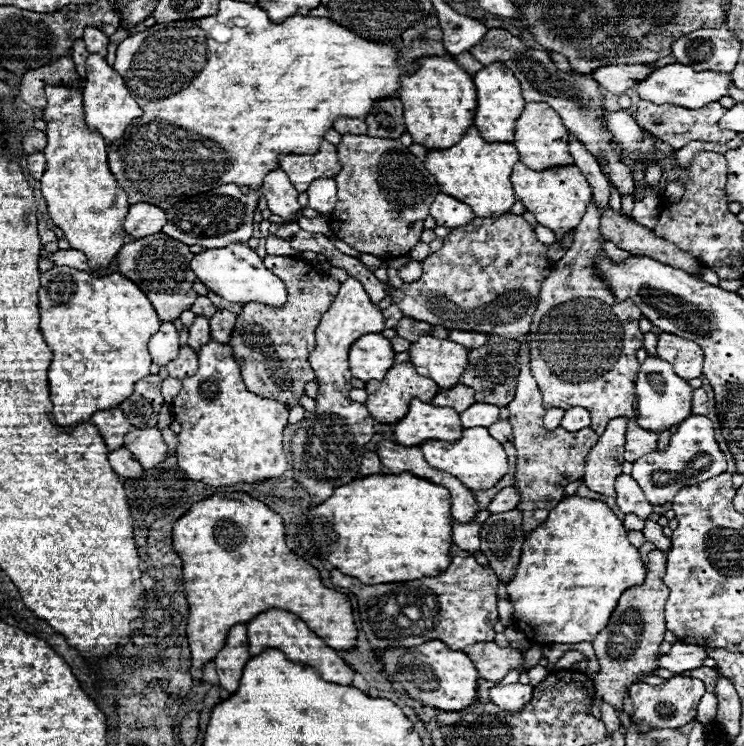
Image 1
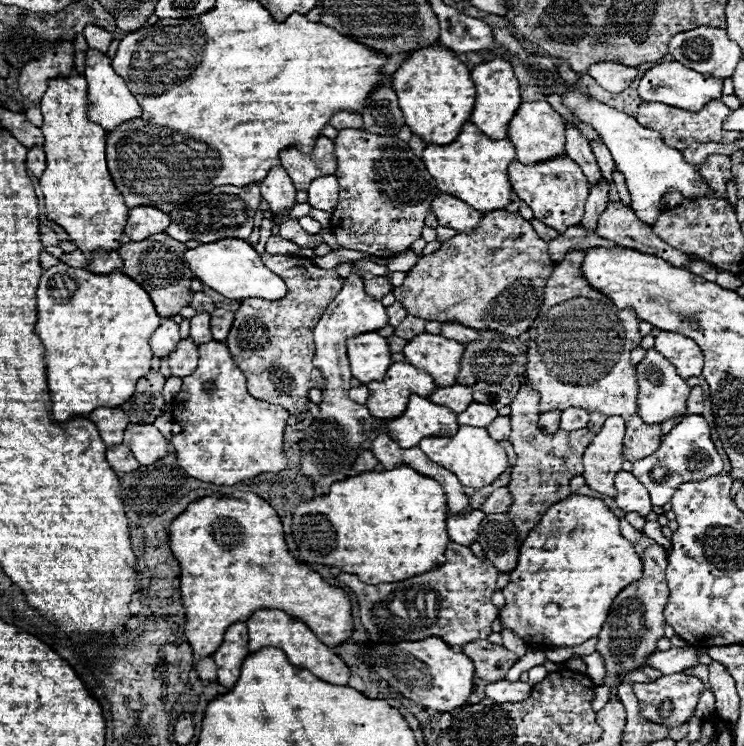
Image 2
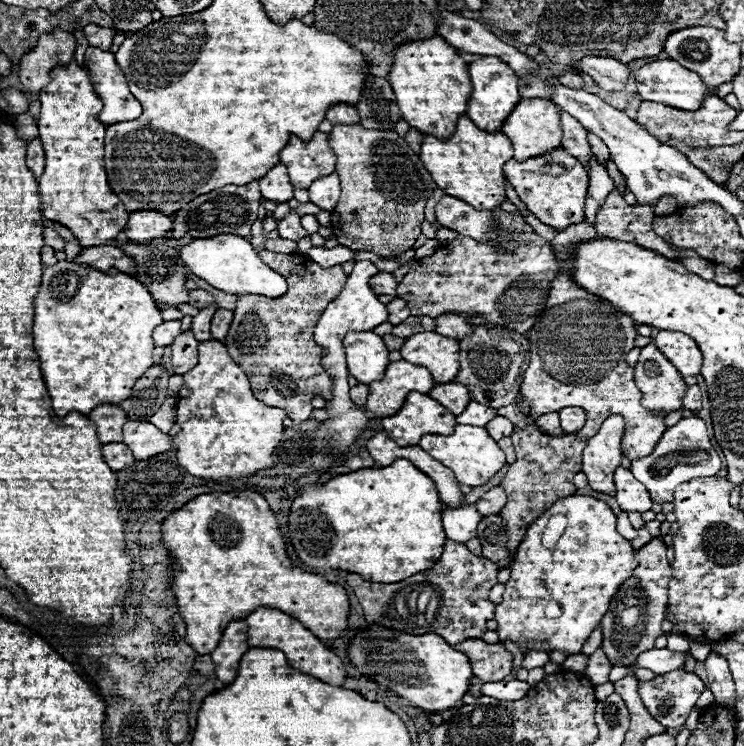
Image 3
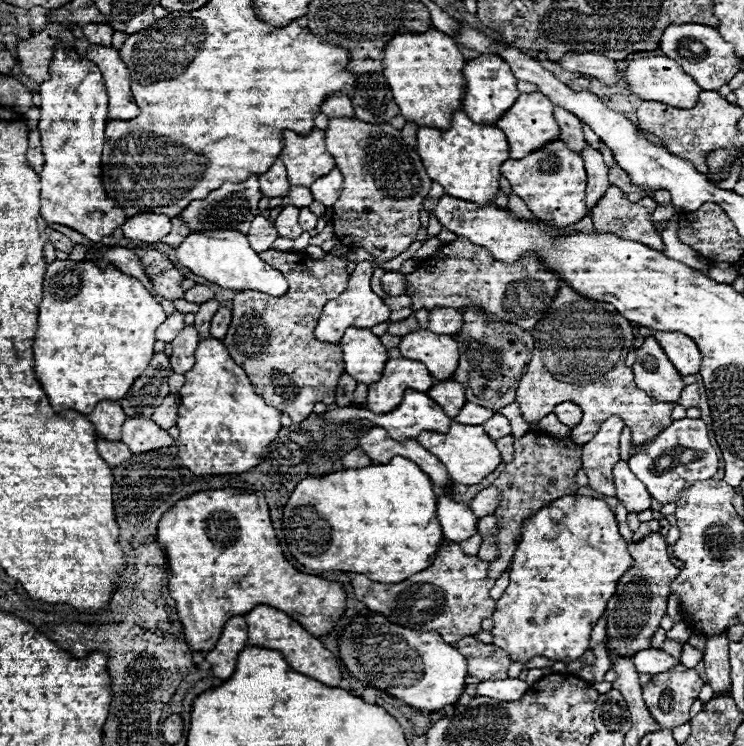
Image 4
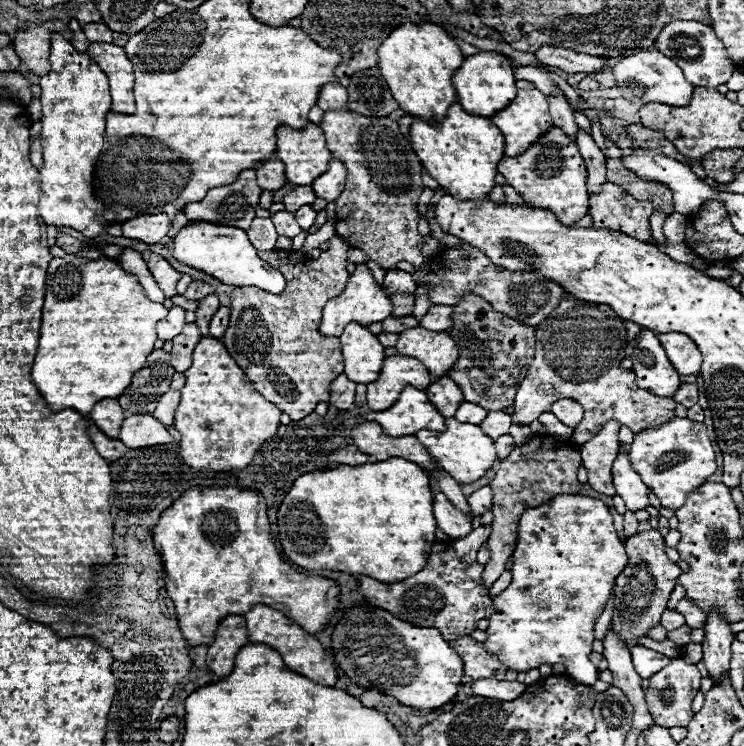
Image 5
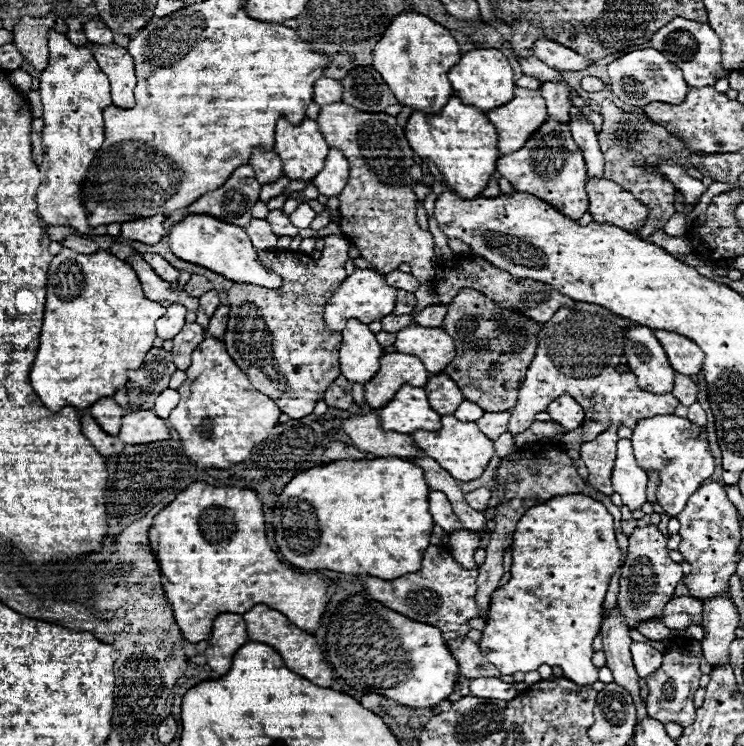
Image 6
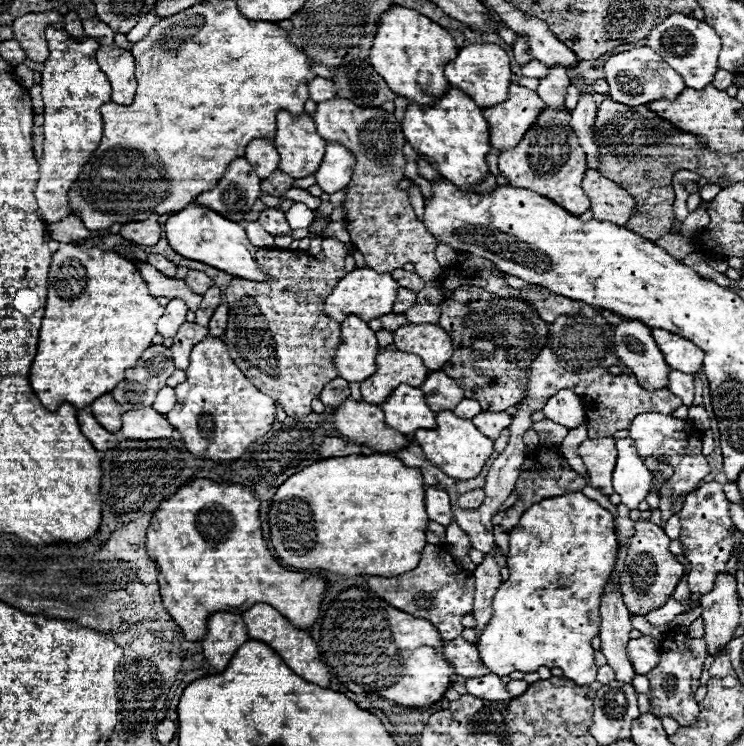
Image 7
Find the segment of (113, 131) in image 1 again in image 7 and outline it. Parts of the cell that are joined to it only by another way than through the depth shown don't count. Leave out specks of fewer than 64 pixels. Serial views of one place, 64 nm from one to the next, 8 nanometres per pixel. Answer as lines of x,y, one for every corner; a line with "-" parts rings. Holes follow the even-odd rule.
116,44
100,46
96,50
96,60
100,70
110,78
112,84
112,102
116,104
132,104
136,78
134,78
134,58
128,50
118,48

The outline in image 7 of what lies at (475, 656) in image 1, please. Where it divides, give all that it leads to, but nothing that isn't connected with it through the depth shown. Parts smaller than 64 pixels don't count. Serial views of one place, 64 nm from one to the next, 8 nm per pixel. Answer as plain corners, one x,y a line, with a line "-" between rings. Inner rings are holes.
462,636
448,640
444,644
444,654
446,654
448,662
454,664
456,674
460,674
464,678
476,678
476,676
490,674
490,670
482,664
482,660
478,656
476,644
464,640

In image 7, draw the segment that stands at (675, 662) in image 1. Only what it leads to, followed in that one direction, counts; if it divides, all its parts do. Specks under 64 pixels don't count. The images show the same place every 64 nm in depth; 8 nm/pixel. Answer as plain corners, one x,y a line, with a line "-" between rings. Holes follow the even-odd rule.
642,636
628,642
628,656
636,674
648,674
660,662
660,640

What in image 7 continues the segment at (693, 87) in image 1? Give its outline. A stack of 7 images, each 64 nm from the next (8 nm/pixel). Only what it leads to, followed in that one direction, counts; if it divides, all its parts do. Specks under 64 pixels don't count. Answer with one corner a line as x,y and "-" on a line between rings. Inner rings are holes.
638,46
634,50
612,56
604,64
604,72
610,84
612,100
626,106
642,106
642,104
650,104
652,100
676,100
676,96
680,96
682,88
686,86
682,76
674,68
670,68
668,62
664,62
662,56
648,46

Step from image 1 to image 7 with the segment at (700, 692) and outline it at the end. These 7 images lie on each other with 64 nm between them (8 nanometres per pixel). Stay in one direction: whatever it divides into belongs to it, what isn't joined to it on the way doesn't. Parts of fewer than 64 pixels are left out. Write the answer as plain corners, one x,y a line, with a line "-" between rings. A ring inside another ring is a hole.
668,632
662,640
660,664
648,672
650,680
650,712
654,716
670,716
680,726
688,726
696,720
698,702
694,700
694,692
700,686
698,678
702,674
702,664
706,658
704,638
690,638
686,632

